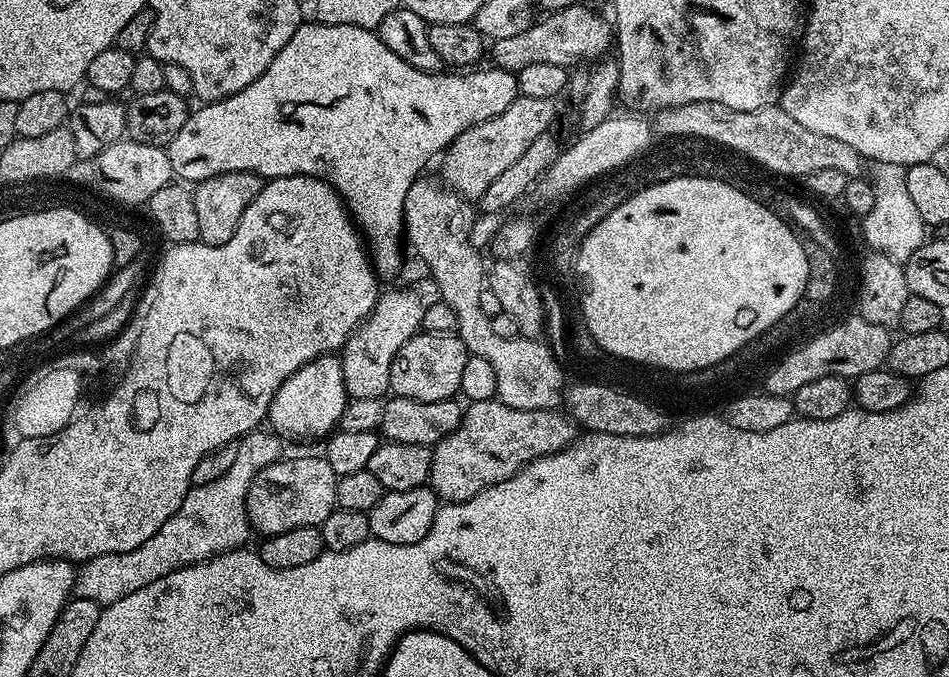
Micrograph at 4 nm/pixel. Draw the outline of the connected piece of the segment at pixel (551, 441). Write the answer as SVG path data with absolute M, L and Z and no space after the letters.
M473 400L467 405L458 430L434 445L430 487L441 501L461 504L482 490L520 472L531 460L561 452L577 439L578 428L559 411L514 410L501 400Z

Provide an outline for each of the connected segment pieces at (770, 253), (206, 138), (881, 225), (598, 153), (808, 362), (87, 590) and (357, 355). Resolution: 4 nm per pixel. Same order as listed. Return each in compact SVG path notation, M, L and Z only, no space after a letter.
M680 180L673 184L664 184L661 188L653 188L643 196L637 196L631 203L620 208L619 212L615 212L615 215L608 217L584 245L580 272L583 273L583 285L586 286L584 304L587 305L588 322L599 337L599 347L608 351L609 357L617 361L647 360L667 364L669 367L688 368L719 360L725 353L732 352L736 345L743 344L753 333L759 332L764 325L771 324L789 305L798 303L805 295L808 266L798 236L777 213L757 207L724 184L703 180Z
M308 22L301 23L300 28L298 30L294 30L294 38L290 38L290 42L286 42L286 46L282 46L282 50L278 54L274 54L274 62L270 62L268 69L266 69L266 71L263 72L258 78L254 78L254 82L250 82L250 86L246 86L246 90L238 90L238 94L230 94L229 96L224 97L223 100L201 103L199 105L200 109L198 109L197 112L195 109L195 111L188 115L186 118L186 126L182 126L182 130L178 130L178 134L174 134L174 138L166 146L166 151L168 153L168 157L170 158L170 166L172 167L172 175L173 177L179 178L184 182L199 182L202 180L208 180L212 176L221 176L223 172L253 172L255 176L261 178L275 178L277 176L313 176L314 178L318 178L322 182L326 182L330 185L330 187L344 199L344 205L348 207L352 219L356 221L366 241L367 247L370 249L370 259L377 273L379 273L381 277L396 276L400 272L400 267L404 264L404 256L400 253L400 240L402 244L402 237L405 235L404 207L406 206L406 194L410 194L410 186L414 186L414 182L421 179L423 172L420 171L422 171L432 159L435 161L441 153L447 150L447 148L449 148L449 146L451 146L454 141L461 136L461 134L463 134L466 130L470 130L474 126L478 126L482 122L486 122L490 118L494 118L494 114L502 114L502 110L506 110L506 106L510 106L510 102L514 98L513 73L508 72L504 68L498 68L495 66L487 66L488 68L481 67L479 70L468 70L465 72L460 70L423 72L420 69L415 69L414 66L400 58L398 54L394 54L393 50L388 49L386 44L379 39L377 33L371 28L359 28L358 26L334 26L333 24L322 24L319 22L311 23L312 24L308 24Z
M876 164L874 170L876 197L870 214L862 217L864 240L872 252L881 252L901 262L909 260L914 250L918 250L926 242L926 226L922 222L922 217L918 215L918 209L915 208L910 194L906 194L905 165Z
M613 114L598 125L585 129L582 132L583 135L569 147L567 145L549 170L543 173L535 185L535 192L537 191L544 200L569 197L572 189L581 185L587 176L596 175L596 172L604 171L604 169L626 160L634 152L642 150L650 140L648 126L644 122L638 122L638 114L624 115L628 116Z
M859 319L851 320L851 324L844 324L843 327L836 328L835 332L821 336L815 343L804 347L803 351L796 352L792 359L782 363L769 380L769 387L774 396L791 397L798 386L806 386L806 382L814 382L823 376L855 378L870 370L878 370L887 365L893 339L893 333L889 329L877 324L861 324Z
M271 430L247 432L240 437L236 444L238 454L230 470L226 470L222 478L214 478L214 482L189 487L186 498L182 498L182 506L162 522L154 538L146 538L138 550L102 554L93 560L83 561L76 573L75 595L107 606L126 598L126 594L134 594L134 590L142 590L142 586L150 586L150 582L158 582L158 578L174 570L200 564L224 552L243 549L248 535L254 532L246 510L248 487L259 472L285 455L283 446L281 437Z
M431 278L423 279L414 281L409 288L400 288L397 292L385 291L380 295L374 310L344 343L339 357L342 378L351 399L380 398L383 392L389 391L390 366L398 350L402 350L406 341L421 331L426 310L441 300L436 283Z

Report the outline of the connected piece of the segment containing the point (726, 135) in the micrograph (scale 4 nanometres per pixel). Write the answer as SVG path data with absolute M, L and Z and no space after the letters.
M714 102L680 104L676 108L663 109L659 125L667 132L697 132L735 145L764 164L779 169L781 178L806 178L814 170L842 170L842 174L856 178L866 167L864 157L854 150L854 146L846 146L846 142L838 142L838 138L826 138L826 134L814 134L814 130L806 130L806 126L794 122L794 118L790 118L790 114L786 114L786 110L779 106L762 110L730 110Z

